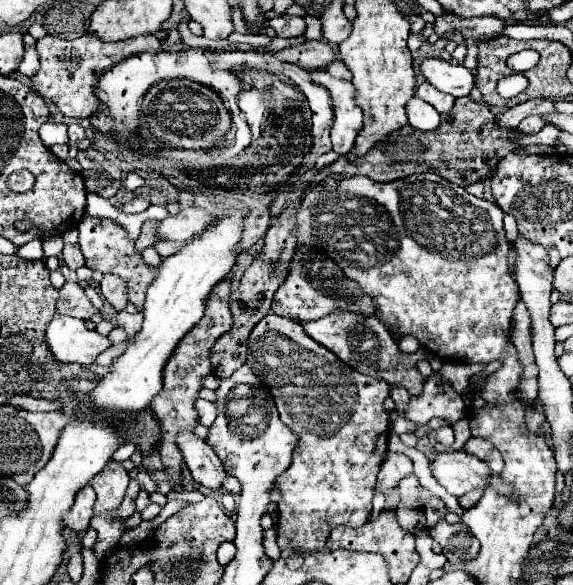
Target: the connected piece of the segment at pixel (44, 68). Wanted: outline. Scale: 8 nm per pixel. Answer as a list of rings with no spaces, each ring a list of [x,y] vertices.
[[[84,33],[78,39],[62,39],[62,37],[52,37],[46,35],[38,39],[36,43],[40,51],[40,69],[32,75],[32,85],[34,91],[52,101],[64,117],[72,119],[88,119],[102,103],[94,95],[94,87],[106,67],[112,67],[114,63],[120,63],[122,59],[142,53],[142,51],[152,51],[160,47],[160,41],[156,35],[138,35],[126,41],[116,41],[116,43],[104,43],[88,33]]]

